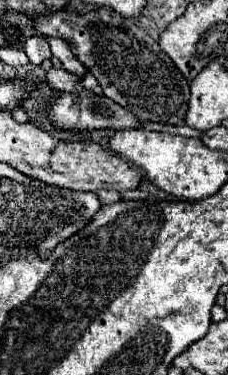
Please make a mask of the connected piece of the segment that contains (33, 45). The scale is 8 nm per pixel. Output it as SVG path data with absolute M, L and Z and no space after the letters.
M31 36L25 42L25 54L29 56L31 64L35 64L35 66L39 66L41 62L45 62L45 60L49 60L53 56L51 50L49 50L49 42L43 36Z

